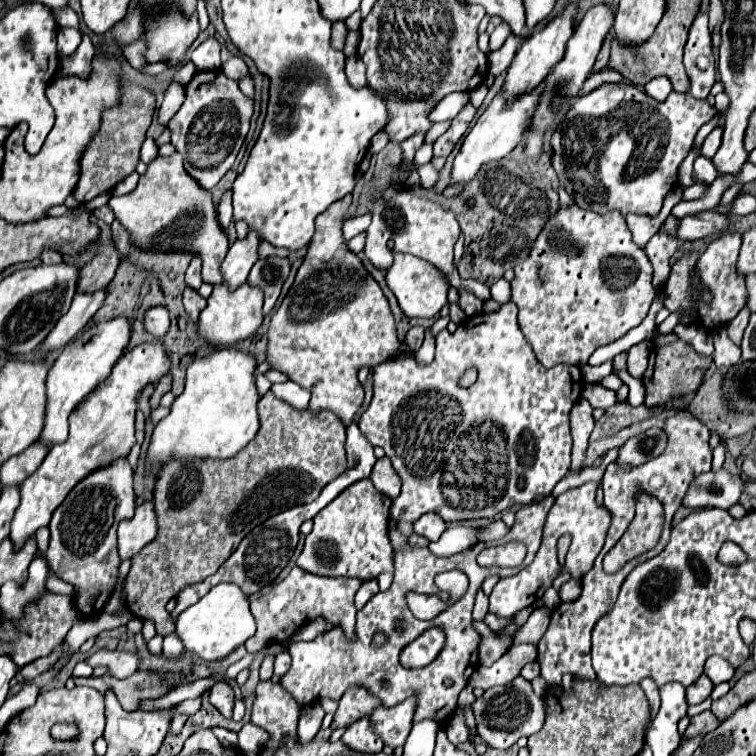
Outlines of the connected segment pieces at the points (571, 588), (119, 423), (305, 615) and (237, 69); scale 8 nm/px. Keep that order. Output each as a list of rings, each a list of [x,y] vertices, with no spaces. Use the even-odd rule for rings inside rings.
[[[570,578],[568,582],[564,582],[562,584],[562,588],[558,590],[558,594],[560,594],[560,600],[562,602],[572,602],[574,598],[578,598],[580,596],[580,580],[576,580],[576,578]]]
[[[162,340],[144,342],[128,350],[112,368],[110,376],[98,384],[98,388],[70,414],[70,436],[66,442],[56,444],[50,454],[44,458],[40,468],[30,474],[22,486],[22,502],[14,514],[10,538],[14,548],[20,548],[26,542],[26,536],[32,536],[38,528],[48,526],[52,512],[62,504],[68,492],[84,480],[90,472],[96,472],[104,464],[112,464],[118,458],[126,458],[136,444],[134,438],[134,418],[136,418],[136,400],[140,392],[160,380],[162,374],[170,370],[170,356],[162,348]]]
[[[298,566],[290,570],[290,574],[274,584],[268,592],[260,594],[250,602],[250,610],[256,618],[256,634],[246,640],[246,650],[256,652],[264,646],[288,640],[294,632],[298,632],[304,624],[310,620],[322,616],[328,618],[334,626],[344,628],[346,636],[354,636],[354,624],[356,624],[356,606],[354,606],[354,594],[360,588],[358,578],[326,578],[318,574],[310,574]]]
[[[233,56],[223,63],[220,70],[222,70],[222,74],[226,74],[226,78],[232,78],[232,80],[240,80],[242,76],[248,76],[248,66],[239,56]]]

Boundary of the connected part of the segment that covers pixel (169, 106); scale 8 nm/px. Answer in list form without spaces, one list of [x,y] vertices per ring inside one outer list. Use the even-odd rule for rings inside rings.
[[[172,82],[168,87],[163,102],[157,111],[158,121],[166,127],[172,116],[179,110],[185,99],[182,85]]]

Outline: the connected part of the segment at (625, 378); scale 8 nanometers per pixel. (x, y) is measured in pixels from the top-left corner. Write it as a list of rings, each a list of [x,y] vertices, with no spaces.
[[[619,371],[615,373],[624,384],[630,388],[630,404],[638,406],[638,400],[644,400],[644,386],[638,378],[632,378],[627,371]]]

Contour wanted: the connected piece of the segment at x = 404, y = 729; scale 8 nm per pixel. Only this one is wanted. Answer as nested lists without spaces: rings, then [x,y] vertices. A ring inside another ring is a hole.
[[[414,696],[410,700],[404,700],[404,704],[396,704],[394,708],[378,706],[370,716],[374,730],[382,736],[384,744],[390,744],[392,748],[402,746],[406,742],[412,718],[414,718]]]

